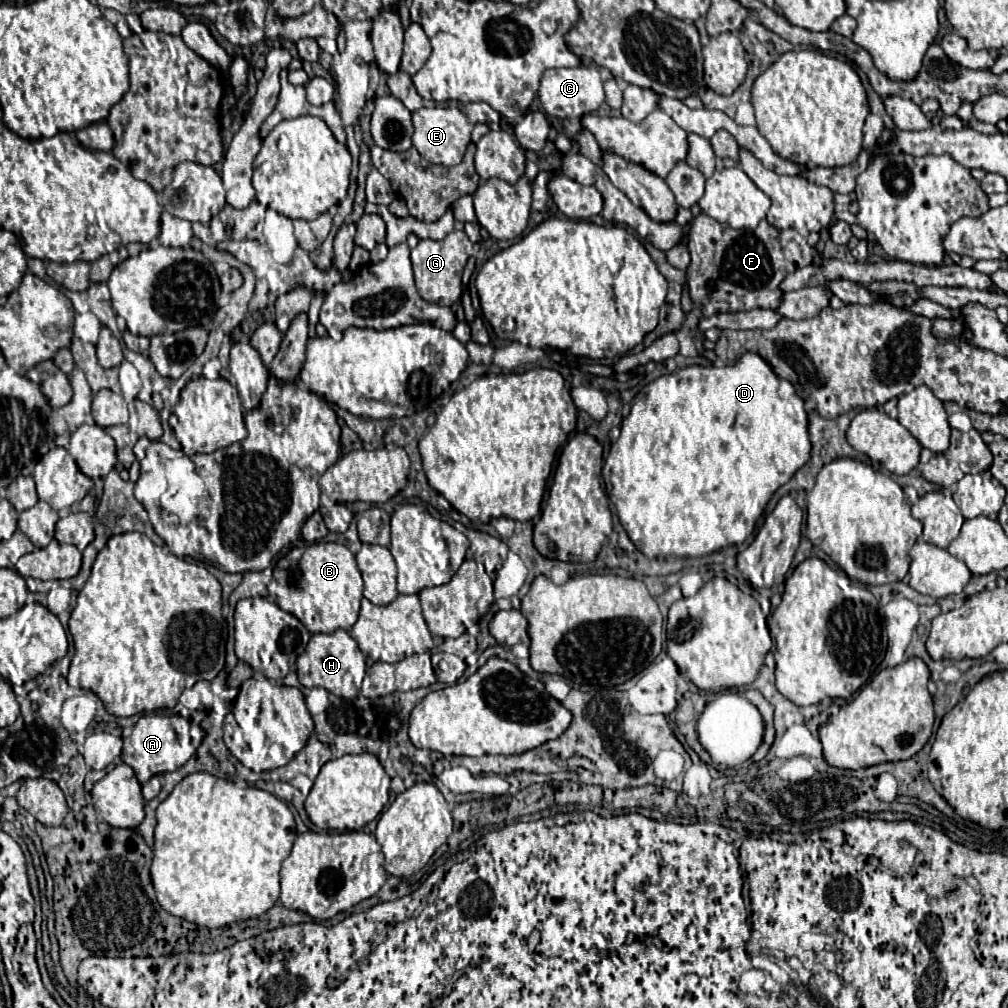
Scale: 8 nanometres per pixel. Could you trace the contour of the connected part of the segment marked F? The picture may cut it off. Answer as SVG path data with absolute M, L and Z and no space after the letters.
M698 214L688 232L690 266L686 268L688 292L692 306L702 312L704 318L718 312L734 314L752 308L778 308L782 302L780 282L794 272L814 262L816 250L808 246L794 230L780 232L770 228L766 220L752 230L734 230L718 224L706 214Z

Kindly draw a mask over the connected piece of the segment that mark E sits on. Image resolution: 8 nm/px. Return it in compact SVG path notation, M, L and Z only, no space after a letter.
M422 106L420 110L412 112L412 122L414 122L412 144L420 152L422 158L426 158L432 164L442 164L442 166L456 166L462 162L466 146L470 144L472 124L458 108L440 108L440 106L426 108L426 106Z

